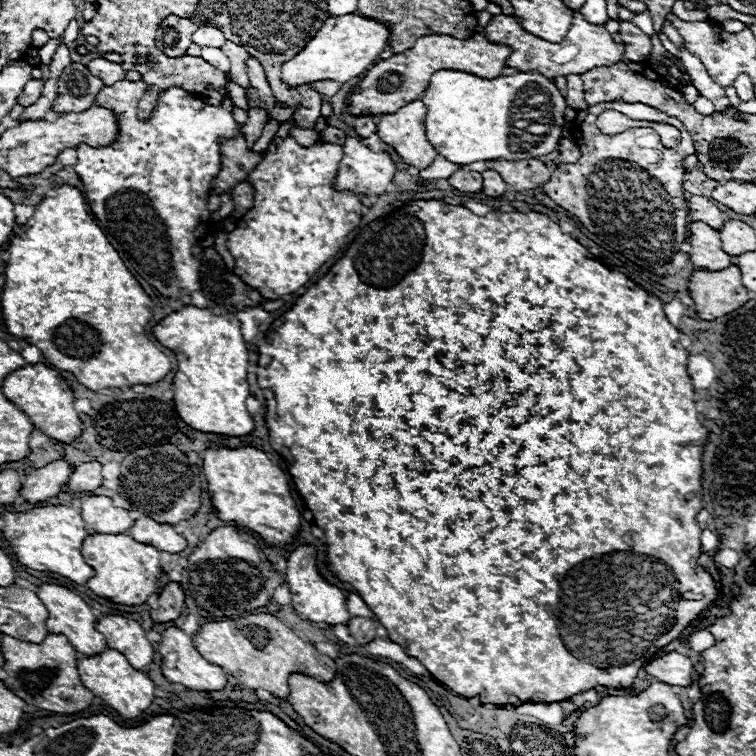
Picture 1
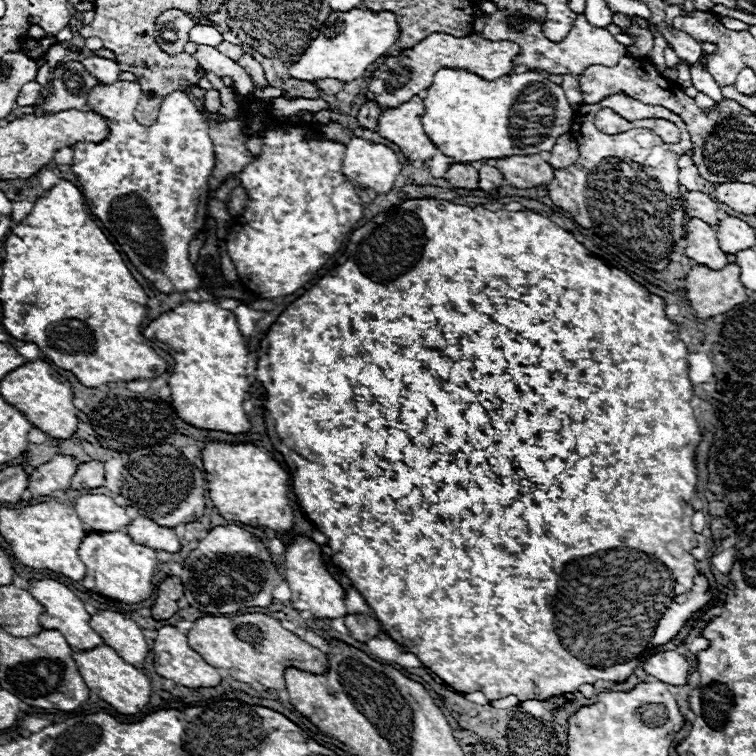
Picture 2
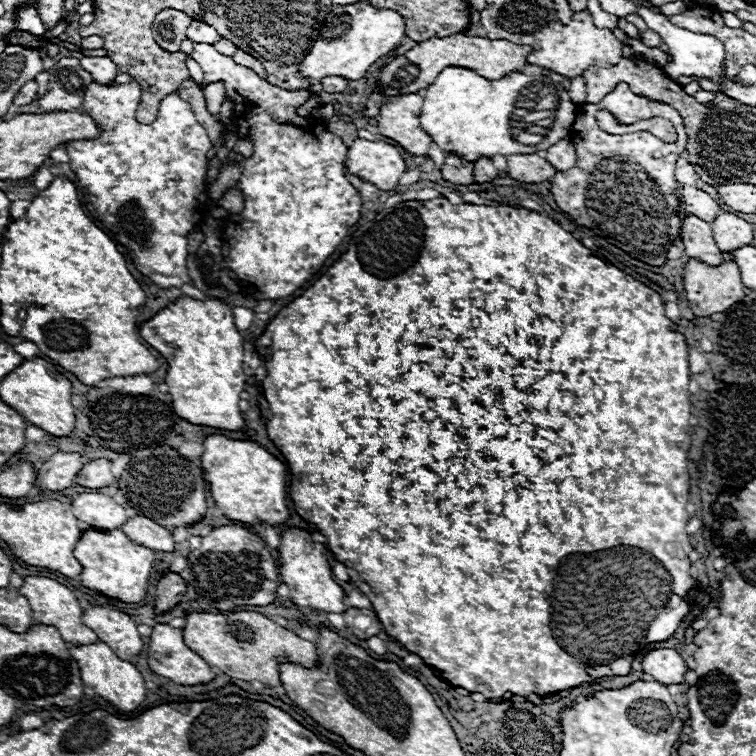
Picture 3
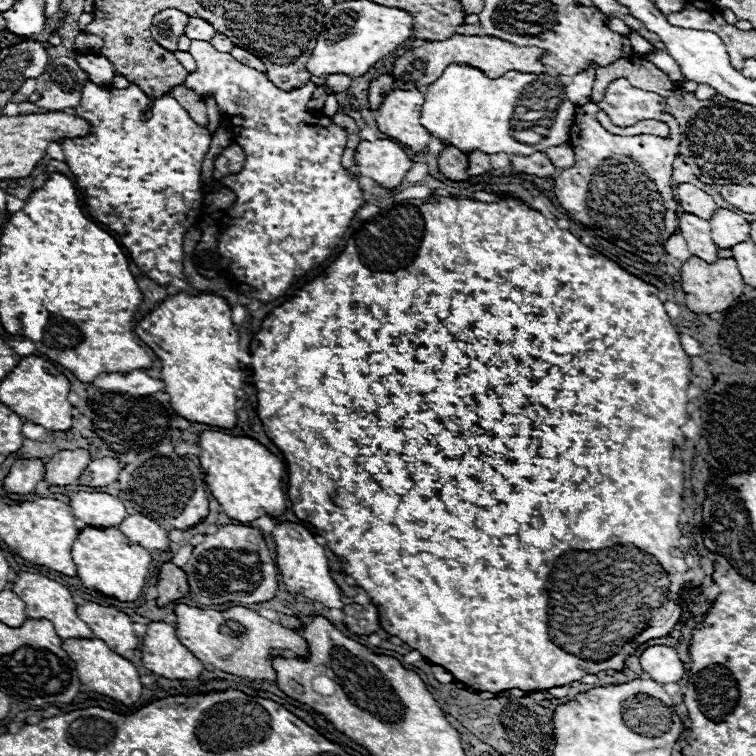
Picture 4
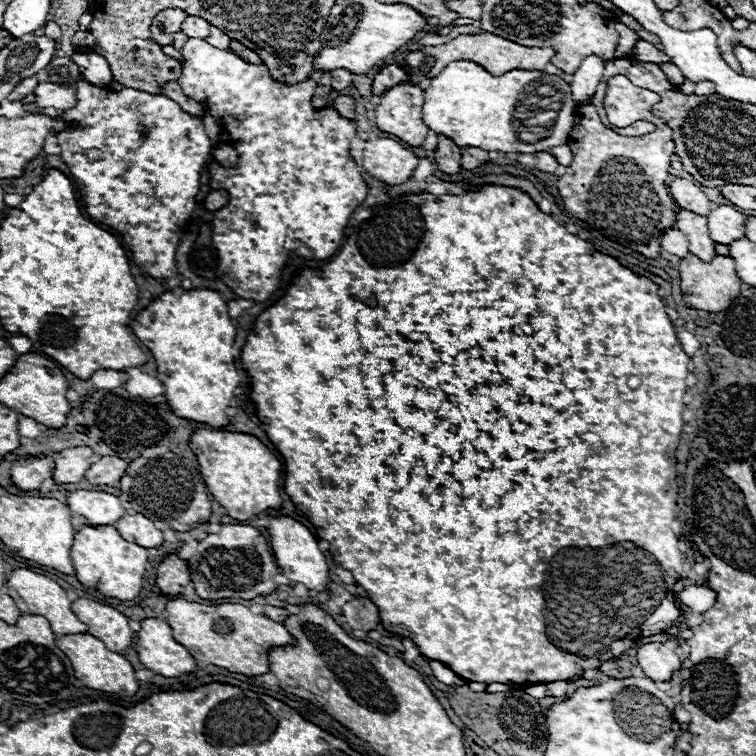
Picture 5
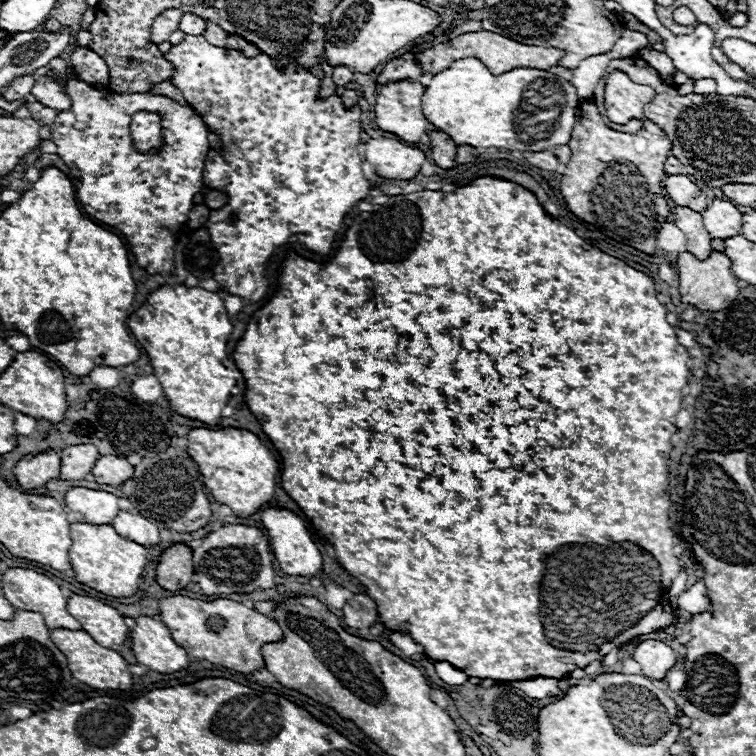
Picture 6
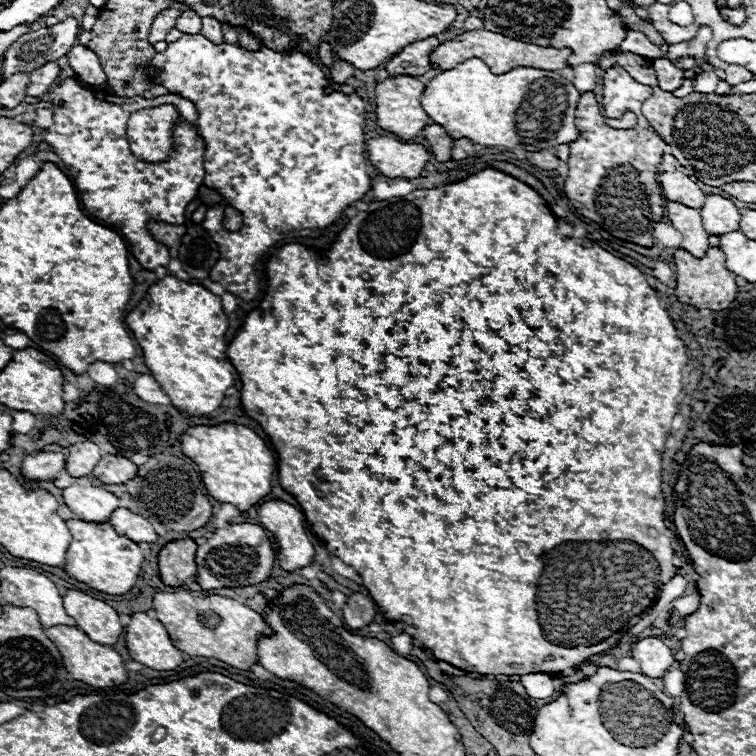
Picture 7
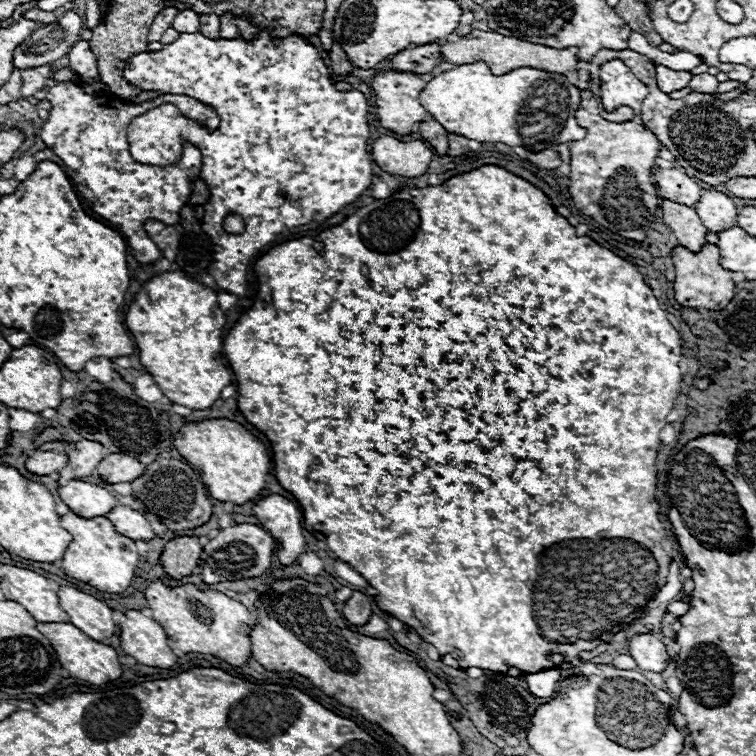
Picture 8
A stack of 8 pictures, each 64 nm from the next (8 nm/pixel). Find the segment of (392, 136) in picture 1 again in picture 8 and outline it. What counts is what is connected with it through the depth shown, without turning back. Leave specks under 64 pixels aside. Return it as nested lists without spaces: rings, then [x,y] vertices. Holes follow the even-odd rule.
[[[394,70],[378,72],[372,80],[372,88],[376,94],[380,126],[384,126],[400,136],[406,136],[406,134],[412,134],[414,124],[420,124],[424,120],[432,120],[432,116],[424,110],[424,106],[418,100],[424,86],[426,86],[426,82],[418,74],[412,74],[412,72],[394,72]]]

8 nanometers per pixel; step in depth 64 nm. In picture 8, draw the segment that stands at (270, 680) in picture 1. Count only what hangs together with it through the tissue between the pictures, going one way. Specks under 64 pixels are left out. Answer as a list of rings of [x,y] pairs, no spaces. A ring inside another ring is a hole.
[[[160,580],[152,582],[144,596],[148,598],[148,608],[154,612],[154,620],[166,630],[170,648],[212,654],[232,666],[246,666],[252,658],[250,630],[256,626],[258,616],[238,600],[232,600],[214,590],[198,590],[192,584],[166,588]]]

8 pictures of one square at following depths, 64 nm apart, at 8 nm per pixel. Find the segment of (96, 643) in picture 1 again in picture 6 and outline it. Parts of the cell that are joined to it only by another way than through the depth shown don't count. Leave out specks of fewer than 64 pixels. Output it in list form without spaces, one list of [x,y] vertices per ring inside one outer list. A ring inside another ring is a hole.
[[[8,568],[2,576],[2,592],[6,596],[6,600],[10,600],[18,610],[34,610],[40,612],[44,616],[44,622],[48,624],[50,630],[56,628],[64,628],[64,630],[82,630],[82,624],[68,614],[66,610],[66,598],[60,590],[60,586],[50,580],[44,574],[38,574],[34,570],[26,570],[26,568]]]

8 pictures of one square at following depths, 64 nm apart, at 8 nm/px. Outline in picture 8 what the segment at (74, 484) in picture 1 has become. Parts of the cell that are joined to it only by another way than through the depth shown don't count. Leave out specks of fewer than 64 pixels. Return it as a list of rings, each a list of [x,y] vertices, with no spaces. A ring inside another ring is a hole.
[[[108,454],[104,460],[96,466],[96,474],[104,478],[108,484],[118,484],[118,482],[132,482],[138,476],[142,476],[146,470],[144,464],[136,462],[134,458],[126,454]]]

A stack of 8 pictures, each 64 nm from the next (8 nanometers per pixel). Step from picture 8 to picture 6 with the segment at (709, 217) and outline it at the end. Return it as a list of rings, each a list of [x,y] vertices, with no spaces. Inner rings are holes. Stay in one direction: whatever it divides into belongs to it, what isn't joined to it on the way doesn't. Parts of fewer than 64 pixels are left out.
[[[712,200],[702,216],[704,216],[704,226],[708,228],[712,238],[726,240],[728,236],[740,234],[742,214],[738,212],[738,208],[732,202]]]

